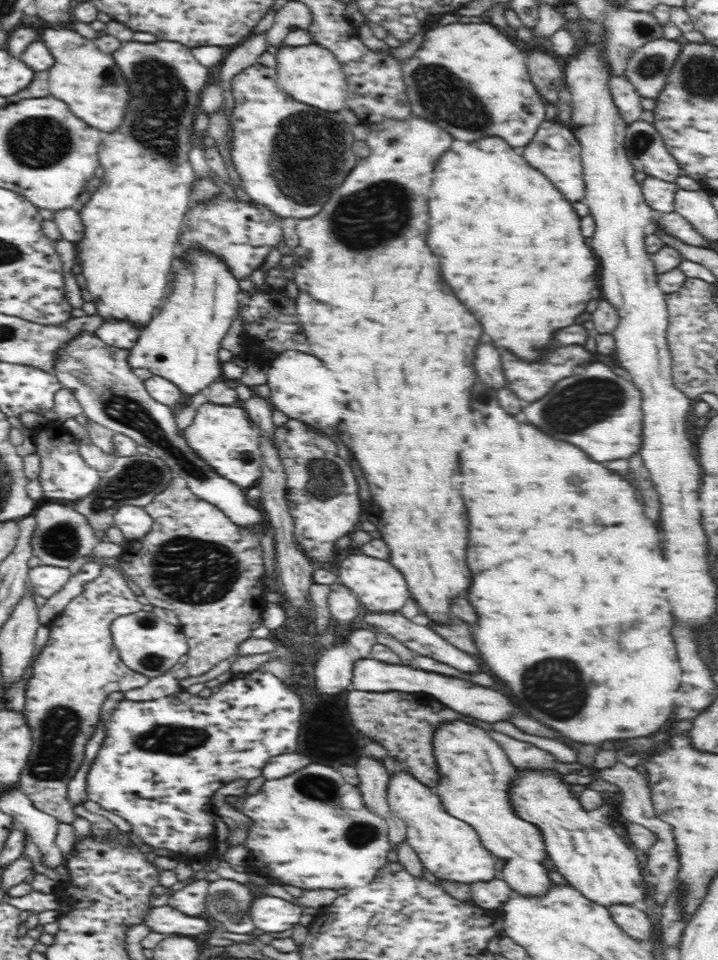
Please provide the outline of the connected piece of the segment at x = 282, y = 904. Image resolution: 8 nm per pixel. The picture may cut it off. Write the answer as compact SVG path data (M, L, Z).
M262 896L252 901L249 917L254 920L258 930L264 932L284 932L298 924L302 918L302 906L276 896Z

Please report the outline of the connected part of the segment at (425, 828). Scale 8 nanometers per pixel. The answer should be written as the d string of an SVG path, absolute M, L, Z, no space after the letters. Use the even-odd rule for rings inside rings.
M399 768L392 774L387 784L387 803L391 814L405 823L407 843L435 877L464 884L496 878L496 858L484 847L474 827L448 814L439 796L410 772Z

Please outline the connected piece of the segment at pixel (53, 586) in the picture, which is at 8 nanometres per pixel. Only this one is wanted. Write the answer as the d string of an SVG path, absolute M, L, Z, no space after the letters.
M37 566L29 570L29 582L33 592L42 598L50 599L68 582L71 573L67 568L59 566Z

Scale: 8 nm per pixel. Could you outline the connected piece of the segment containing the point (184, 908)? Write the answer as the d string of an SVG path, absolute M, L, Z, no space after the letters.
M206 880L194 881L182 890L172 892L168 905L188 916L196 917L205 912L205 900L209 883Z

